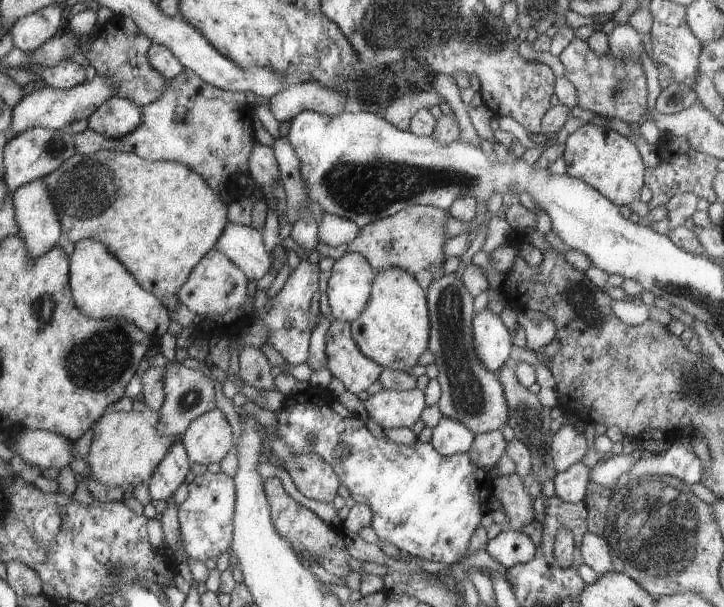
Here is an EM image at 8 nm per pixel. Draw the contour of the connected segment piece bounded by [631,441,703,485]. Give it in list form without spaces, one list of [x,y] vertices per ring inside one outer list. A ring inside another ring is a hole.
[[[674,441],[673,446],[668,450],[661,453],[649,453],[645,457],[640,457],[631,468],[631,478],[634,479],[662,475],[679,478],[689,485],[698,484],[703,475],[702,462],[692,449],[687,450],[682,444]]]

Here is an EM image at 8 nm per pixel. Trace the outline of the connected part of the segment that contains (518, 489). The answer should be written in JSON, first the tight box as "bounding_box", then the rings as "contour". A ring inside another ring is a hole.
{"bounding_box":[491,472,534,531],"contour":[[[516,472],[493,480],[491,494],[497,498],[505,513],[507,527],[520,531],[534,519],[533,503],[528,495],[529,479],[522,480]]]}

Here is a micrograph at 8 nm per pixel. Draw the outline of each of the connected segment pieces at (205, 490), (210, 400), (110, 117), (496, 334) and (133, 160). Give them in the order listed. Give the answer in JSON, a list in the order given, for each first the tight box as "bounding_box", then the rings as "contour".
[{"bounding_box":[178,473,235,561],"contour":[[[211,473],[195,477],[188,485],[189,495],[178,505],[181,544],[190,558],[206,561],[231,549],[235,513],[235,482],[226,474]]]},{"bounding_box":[157,363,216,437],"contour":[[[170,363],[165,368],[163,382],[165,385],[165,402],[157,410],[161,419],[157,431],[162,437],[182,437],[183,432],[186,432],[188,425],[195,418],[216,408],[214,384],[201,371],[189,369],[181,363]]]},{"bounding_box":[87,95,144,140],"contour":[[[114,95],[87,118],[87,128],[113,140],[122,138],[138,128],[143,118],[144,112],[137,104]]]},{"bounding_box":[473,308,513,375],"contour":[[[487,308],[473,318],[473,345],[479,362],[495,375],[511,363],[513,344],[500,316]]]},{"bounding_box":[43,149,229,310],"contour":[[[106,149],[91,155],[76,152],[72,157],[64,161],[60,168],[43,177],[43,182],[49,190],[50,198],[53,199],[53,205],[60,218],[62,228],[68,234],[70,242],[76,244],[88,239],[106,245],[107,249],[130,271],[130,274],[133,274],[137,282],[141,286],[146,286],[146,290],[150,290],[150,293],[162,299],[162,302],[165,302],[166,306],[170,307],[170,310],[174,310],[178,306],[178,294],[180,293],[181,286],[185,284],[190,273],[193,272],[194,265],[197,265],[201,258],[210,249],[214,248],[214,244],[221,237],[225,226],[229,224],[226,217],[226,214],[228,214],[228,205],[221,201],[217,195],[217,191],[205,181],[205,178],[202,178],[202,175],[191,171],[186,165],[172,161],[151,161],[150,159],[140,158],[134,153]]]}]

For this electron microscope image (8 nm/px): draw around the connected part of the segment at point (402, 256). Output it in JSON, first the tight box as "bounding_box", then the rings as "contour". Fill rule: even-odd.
{"bounding_box":[348,205,448,279],"contour":[[[412,205],[408,209],[402,209],[392,216],[374,221],[363,226],[358,236],[350,241],[348,253],[358,253],[374,267],[374,270],[399,268],[416,274],[419,270],[429,270],[434,279],[442,276],[442,268],[447,260],[445,255],[444,224],[448,218],[445,210],[430,205]]]}

